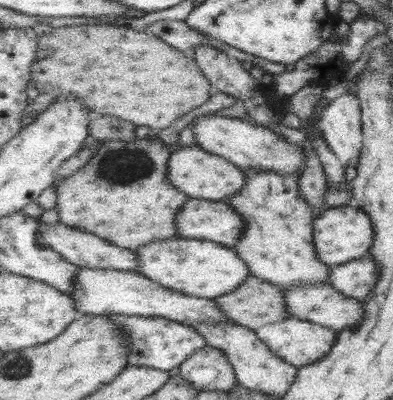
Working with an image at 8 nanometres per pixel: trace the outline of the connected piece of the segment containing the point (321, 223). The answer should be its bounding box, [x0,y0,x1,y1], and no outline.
[314,203,375,267]

